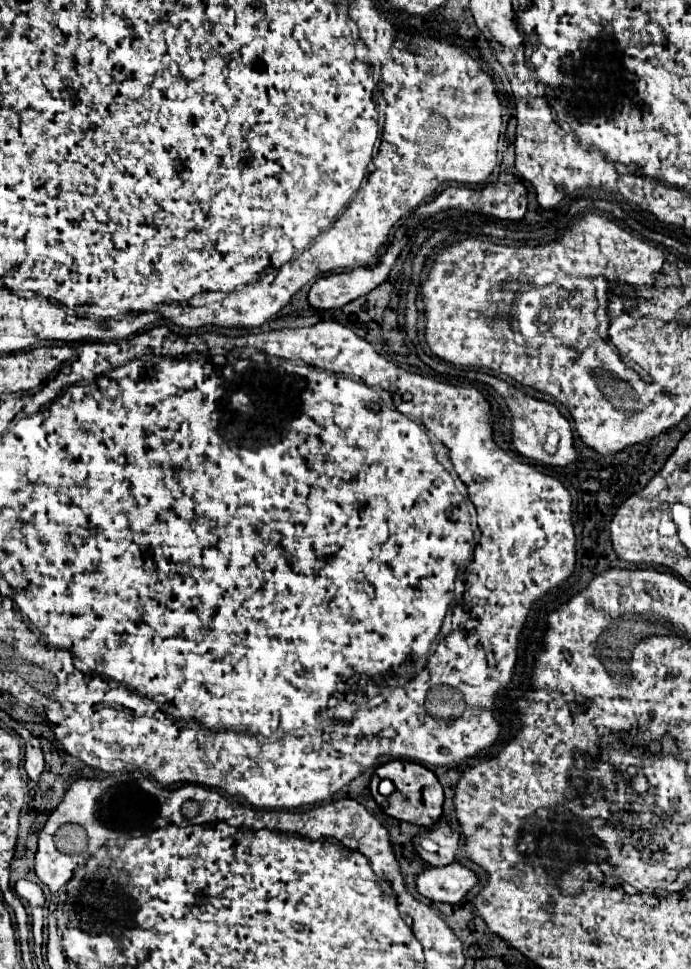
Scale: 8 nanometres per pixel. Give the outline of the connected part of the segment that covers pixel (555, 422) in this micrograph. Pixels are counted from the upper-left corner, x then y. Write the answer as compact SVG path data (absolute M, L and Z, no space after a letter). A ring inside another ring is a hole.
M469 371L469 377L473 381L481 381L489 387L493 387L505 401L509 413L511 413L511 437L513 437L513 445L515 449L527 457L527 459L533 459L533 461L541 461L541 463L547 463L547 465L569 465L571 461L575 461L577 457L577 451L573 447L573 433L571 433L571 425L569 421L557 411L555 405L551 403L545 403L545 401L537 401L537 399L531 399L527 397L521 389L501 381L499 377L495 375L489 375L489 373L483 373L483 371ZM547 431L557 431L559 433L559 443L555 447L553 453L547 453L543 449L543 439L547 435Z

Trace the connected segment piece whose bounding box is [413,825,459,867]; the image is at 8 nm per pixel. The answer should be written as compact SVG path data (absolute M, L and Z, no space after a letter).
M441 825L441 827L435 827L435 829L429 831L429 839L439 845L439 851L433 853L433 855L427 853L427 851L419 845L419 839L417 839L417 837L413 839L413 847L415 847L417 855L419 855L425 863L429 863L429 865L433 865L433 867L443 867L443 865L449 865L451 861L455 861L455 851L457 851L457 847L459 847L459 833L451 831L447 825Z

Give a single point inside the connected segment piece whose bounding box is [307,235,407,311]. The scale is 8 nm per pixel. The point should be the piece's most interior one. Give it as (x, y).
(337, 290)

